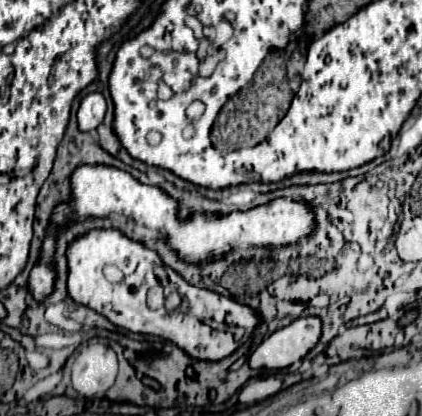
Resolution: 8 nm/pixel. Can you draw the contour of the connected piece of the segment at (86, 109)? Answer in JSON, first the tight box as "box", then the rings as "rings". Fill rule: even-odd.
{"box":[77,93,107,131],"rings":[[[89,93],[87,97],[83,97],[79,103],[79,109],[77,109],[79,131],[95,129],[103,121],[105,111],[107,111],[107,105],[105,105],[105,99],[101,93]]]}

